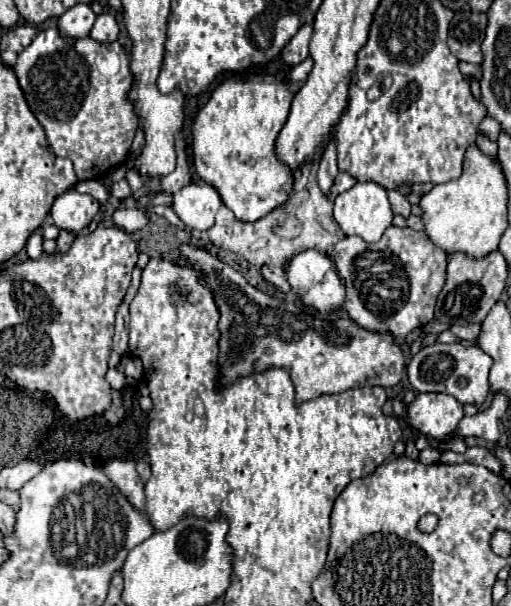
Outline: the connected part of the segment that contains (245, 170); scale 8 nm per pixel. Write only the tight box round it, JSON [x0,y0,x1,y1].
[193,76,295,220]

